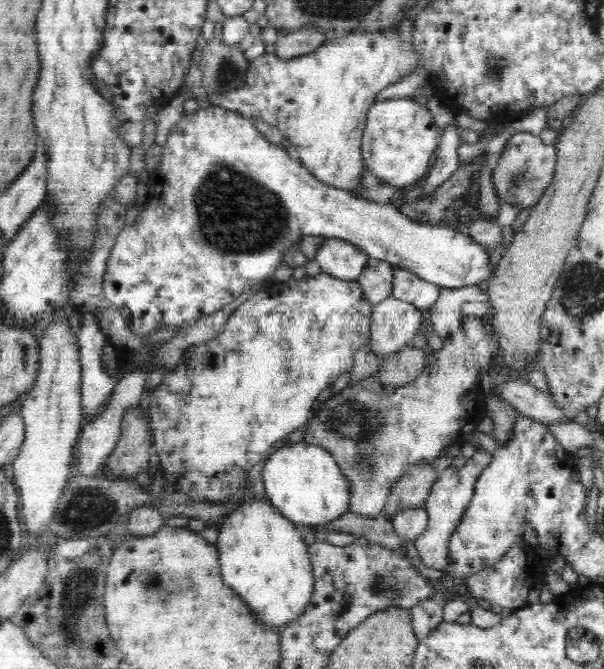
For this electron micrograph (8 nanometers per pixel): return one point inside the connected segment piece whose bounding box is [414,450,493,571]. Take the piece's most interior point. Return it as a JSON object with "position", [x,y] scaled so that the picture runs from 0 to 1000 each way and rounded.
{"position":[738,753]}

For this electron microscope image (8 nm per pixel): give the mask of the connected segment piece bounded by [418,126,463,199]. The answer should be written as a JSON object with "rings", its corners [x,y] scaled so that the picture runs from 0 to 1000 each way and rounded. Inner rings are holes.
{"rings":[[[757,188],[735,191],[709,265],[697,277],[700,288],[692,297],[712,296],[712,291],[758,254],[758,248],[763,248],[765,244],[758,239],[758,220],[763,217],[765,202],[767,197]]]}

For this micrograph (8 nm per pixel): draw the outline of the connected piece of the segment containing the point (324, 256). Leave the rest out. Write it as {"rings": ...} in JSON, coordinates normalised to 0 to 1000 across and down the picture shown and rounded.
{"rings":[[[538,356],[522,380],[531,407],[570,419],[591,419],[613,384],[570,357]]]}

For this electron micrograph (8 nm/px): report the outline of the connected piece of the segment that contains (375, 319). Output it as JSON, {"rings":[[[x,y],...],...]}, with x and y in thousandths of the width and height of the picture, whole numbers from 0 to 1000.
{"rings":[[[651,442],[618,456],[614,483],[611,487],[613,523],[632,535],[652,531],[669,520],[680,516],[682,507],[689,498],[697,493],[699,465],[692,463],[684,454],[659,448]]]}

